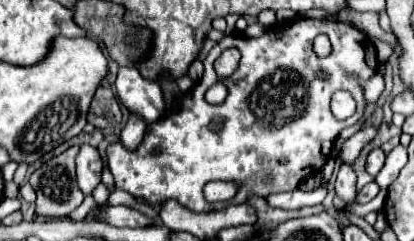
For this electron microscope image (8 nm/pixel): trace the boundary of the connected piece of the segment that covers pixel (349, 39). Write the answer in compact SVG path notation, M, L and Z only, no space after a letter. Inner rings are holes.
M289 20L269 26L259 38L225 34L207 54L203 66L203 78L189 95L181 97L177 112L149 124L137 150L127 150L121 140L107 146L107 166L115 178L115 186L135 198L143 198L151 206L177 200L191 212L211 212L223 210L229 204L245 204L249 196L267 198L275 192L295 190L327 162L337 134L361 120L365 100L359 80L369 80L375 74L377 58L367 36L351 24L339 20ZM317 34L329 36L331 52L325 58L319 58L311 50ZM231 46L241 52L241 60L239 68L221 80L229 96L219 106L207 104L203 100L207 88L219 82L213 62ZM347 58L349 70L337 70L339 62ZM317 72L325 72L329 76L327 82L319 82L315 78ZM337 90L351 92L357 102L357 112L343 122L335 120L329 108L331 96ZM155 150L161 150L161 154L153 154ZM211 180L235 180L243 186L233 200L209 204L203 196L203 186Z

